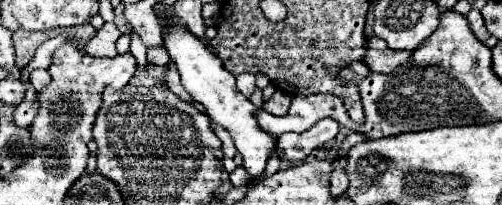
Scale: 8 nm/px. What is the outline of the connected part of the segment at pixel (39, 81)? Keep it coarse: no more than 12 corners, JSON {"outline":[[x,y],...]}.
{"outline":[[33,69],[29,81],[35,89],[49,83],[49,73],[45,69]]}

